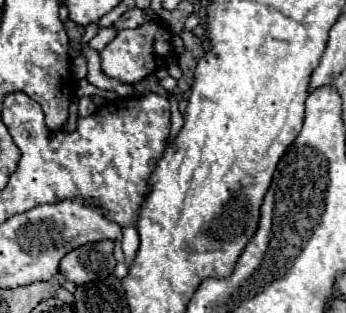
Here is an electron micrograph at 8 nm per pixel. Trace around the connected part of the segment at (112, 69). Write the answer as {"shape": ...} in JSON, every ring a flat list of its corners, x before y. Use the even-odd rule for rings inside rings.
{"shape":[[150,19,150,21,142,23,140,27,120,31,100,53,100,63,102,63,102,71,108,77,134,85,134,83,140,83,142,79,146,79,148,75,156,73,160,67,166,67,166,63,172,57,176,57,176,51,172,45,172,31,168,29,166,23]]}

